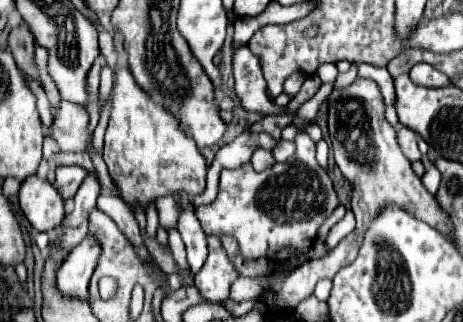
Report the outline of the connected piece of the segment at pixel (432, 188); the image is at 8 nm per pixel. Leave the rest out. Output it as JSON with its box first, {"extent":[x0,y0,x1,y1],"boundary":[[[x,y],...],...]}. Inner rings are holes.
{"extent":[421,158,441,194],"boundary":[[[423,158],[423,166],[425,166],[425,174],[421,176],[421,180],[423,180],[425,188],[431,194],[437,194],[437,188],[439,188],[439,182],[441,182],[441,174],[439,174],[439,170],[427,158]]]}

